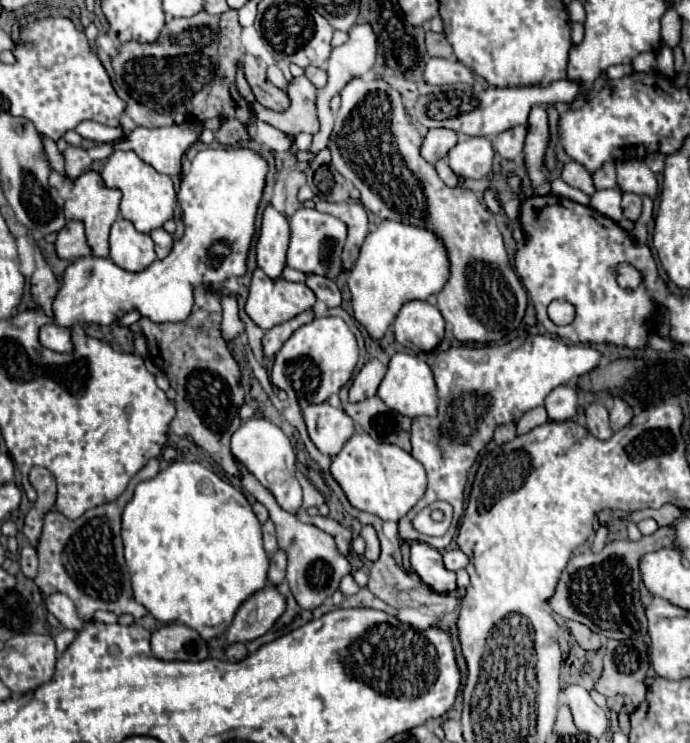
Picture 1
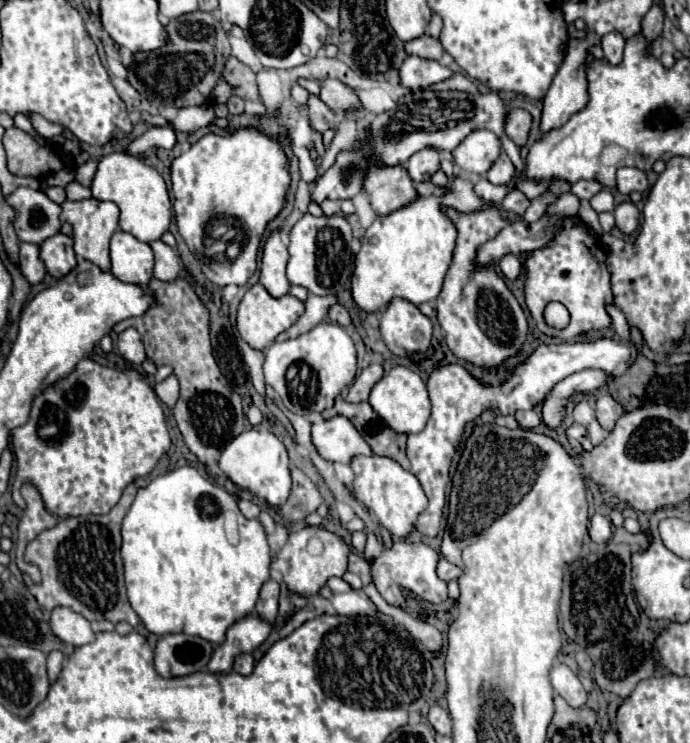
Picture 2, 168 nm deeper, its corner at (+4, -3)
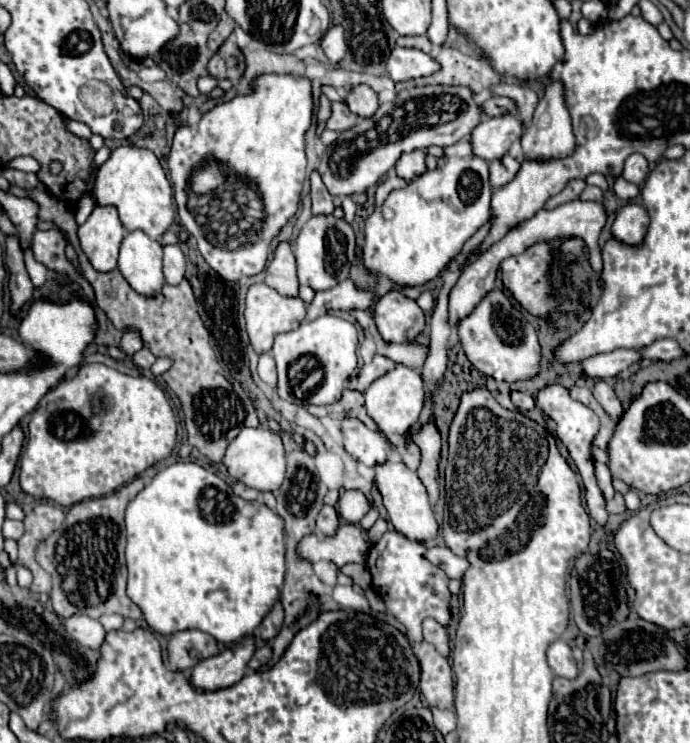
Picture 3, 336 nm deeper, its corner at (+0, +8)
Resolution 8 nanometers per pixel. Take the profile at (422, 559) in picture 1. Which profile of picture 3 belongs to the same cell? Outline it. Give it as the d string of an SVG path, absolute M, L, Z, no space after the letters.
M388 531L374 547L370 547L368 559L366 559L366 565L372 573L372 587L382 597L388 611L400 623L404 623L404 627L408 629L406 635L412 643L422 641L424 617L434 617L444 627L450 621L448 577L442 569L436 569L436 565L432 565L424 557L426 551L428 551L428 547L424 543L412 541L398 531Z

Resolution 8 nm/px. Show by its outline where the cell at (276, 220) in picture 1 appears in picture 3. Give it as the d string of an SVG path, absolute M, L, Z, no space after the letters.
M288 241L278 243L274 251L274 259L266 267L266 283L272 289L276 289L280 295L288 295L288 297L298 295L296 259L292 253L292 245Z

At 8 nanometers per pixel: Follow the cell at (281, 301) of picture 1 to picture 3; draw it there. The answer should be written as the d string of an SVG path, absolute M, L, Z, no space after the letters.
M258 283L258 285L252 285L248 289L244 317L246 317L246 329L248 329L250 345L256 349L256 353L264 353L264 351L272 349L272 341L278 333L292 331L304 321L306 303L300 297L284 297L278 291L274 291L272 287L268 287L266 283Z

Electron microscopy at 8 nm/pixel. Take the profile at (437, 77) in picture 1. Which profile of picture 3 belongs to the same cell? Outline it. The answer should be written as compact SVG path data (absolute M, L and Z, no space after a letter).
M396 47L390 53L386 67L394 81L408 81L408 79L418 79L436 73L440 69L440 63L420 49Z

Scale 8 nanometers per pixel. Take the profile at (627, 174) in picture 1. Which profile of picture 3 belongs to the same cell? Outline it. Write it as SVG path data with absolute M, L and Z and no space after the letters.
M632 153L626 163L624 163L624 171L622 171L622 177L630 183L636 183L636 185L642 185L648 177L648 161L644 159L644 155L640 153Z

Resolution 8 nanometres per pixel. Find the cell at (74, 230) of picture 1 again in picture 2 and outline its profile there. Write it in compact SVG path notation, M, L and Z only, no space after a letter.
M56 234L56 236L46 238L40 244L40 260L44 262L48 274L54 280L64 278L76 266L72 238L66 234Z

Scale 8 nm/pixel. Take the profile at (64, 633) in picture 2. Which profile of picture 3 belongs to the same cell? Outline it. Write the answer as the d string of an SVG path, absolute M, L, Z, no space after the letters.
M76 613L76 617L64 619L64 627L68 629L68 635L74 641L78 641L80 645L90 647L90 649L98 649L106 635L100 621L96 621L92 617L84 617L82 613Z

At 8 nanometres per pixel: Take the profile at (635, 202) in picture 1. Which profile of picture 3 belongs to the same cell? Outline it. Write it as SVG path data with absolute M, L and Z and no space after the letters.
M628 203L626 207L622 207L618 211L616 221L612 225L612 233L620 241L624 241L628 245L636 245L636 243L642 241L646 227L648 227L646 209L636 205L636 203Z

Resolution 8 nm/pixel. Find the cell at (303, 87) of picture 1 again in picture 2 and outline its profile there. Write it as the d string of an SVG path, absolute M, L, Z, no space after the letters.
M310 96L306 112L308 112L308 120L310 120L310 124L312 124L314 130L318 130L318 132L326 132L326 130L336 128L332 110L330 110L318 96Z

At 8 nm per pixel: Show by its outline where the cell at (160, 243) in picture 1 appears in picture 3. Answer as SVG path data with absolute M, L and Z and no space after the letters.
M164 245L164 277L166 283L178 285L184 277L186 269L186 257L180 249L180 245Z

